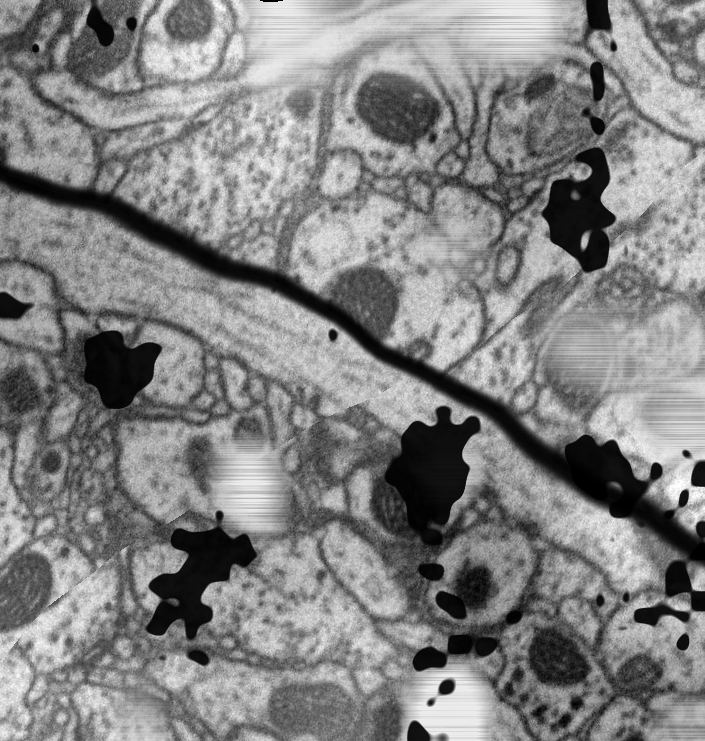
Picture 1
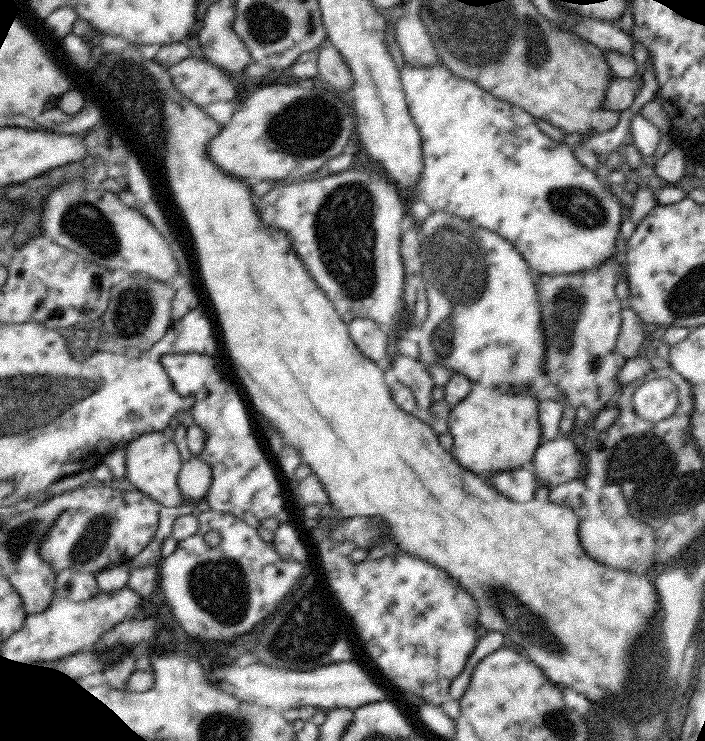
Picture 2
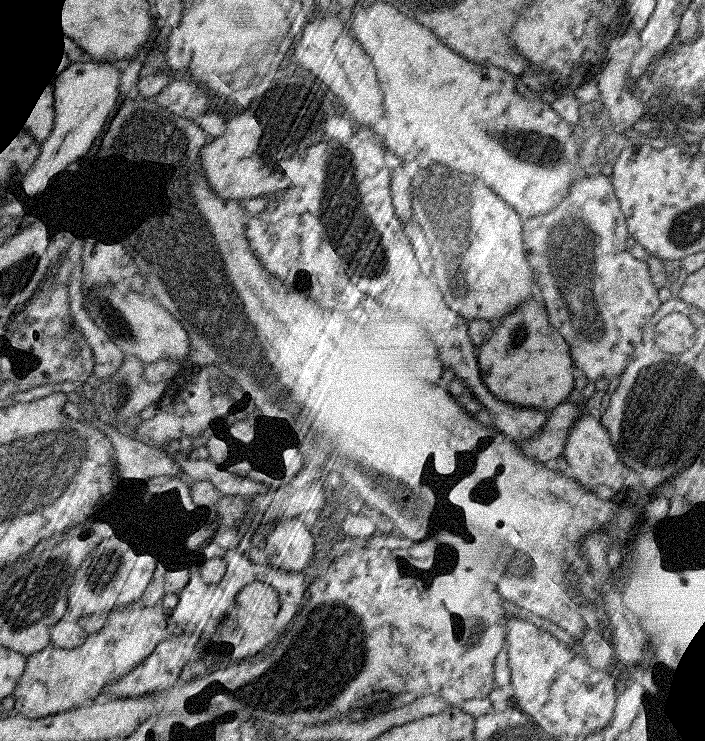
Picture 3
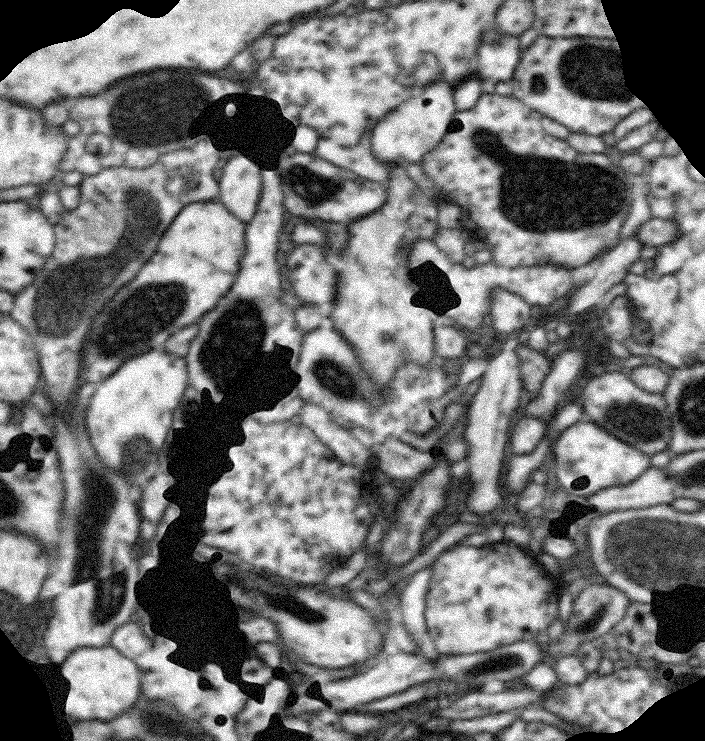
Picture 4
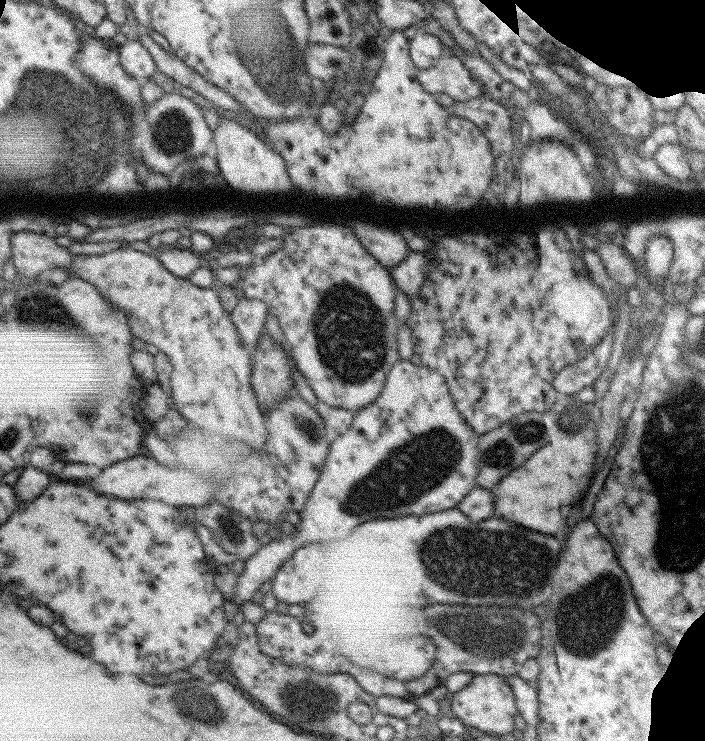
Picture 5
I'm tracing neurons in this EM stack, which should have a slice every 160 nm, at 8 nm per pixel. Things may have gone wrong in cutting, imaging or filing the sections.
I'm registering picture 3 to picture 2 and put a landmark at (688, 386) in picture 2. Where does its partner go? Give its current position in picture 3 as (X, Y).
(701, 319)

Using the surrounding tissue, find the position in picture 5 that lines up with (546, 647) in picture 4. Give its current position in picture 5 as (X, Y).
(422, 81)

